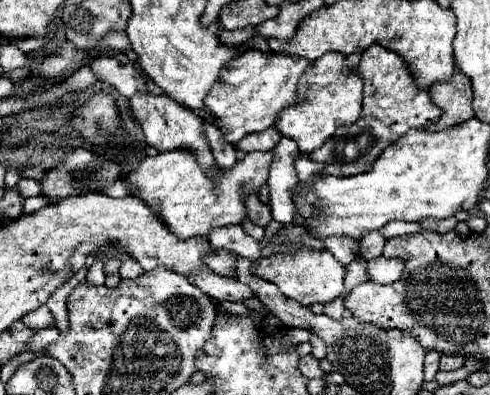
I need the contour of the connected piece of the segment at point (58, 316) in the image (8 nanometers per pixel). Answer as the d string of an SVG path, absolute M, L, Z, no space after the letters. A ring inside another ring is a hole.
M84 266L76 275L72 275L70 279L68 279L68 283L64 285L64 287L60 287L58 291L54 291L52 293L52 297L48 299L48 309L52 311L52 315L54 315L54 319L56 319L56 327L60 329L60 331L66 331L68 329L68 309L66 309L66 299L70 297L70 293L72 293L72 289L82 281L82 279L86 279L86 275L88 274L88 268Z

